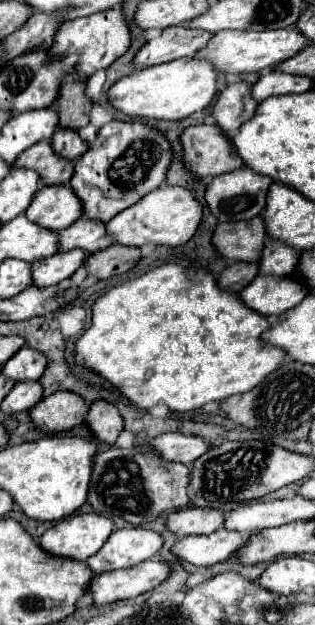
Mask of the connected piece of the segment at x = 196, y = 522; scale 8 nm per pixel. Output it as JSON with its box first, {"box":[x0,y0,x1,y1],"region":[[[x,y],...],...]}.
{"box":[167,508,225,536],"region":[[[185,508],[169,514],[167,528],[177,536],[211,534],[225,522],[225,512],[215,508]]]}

